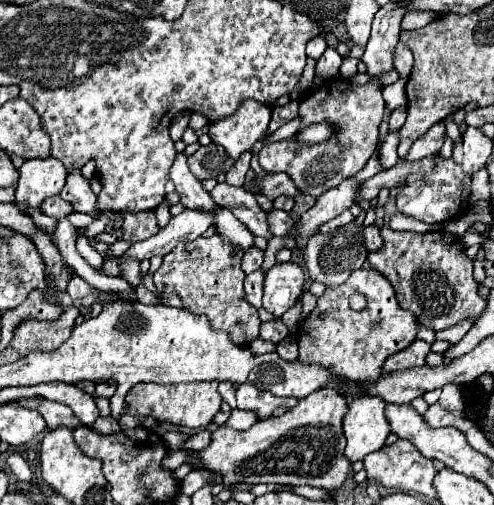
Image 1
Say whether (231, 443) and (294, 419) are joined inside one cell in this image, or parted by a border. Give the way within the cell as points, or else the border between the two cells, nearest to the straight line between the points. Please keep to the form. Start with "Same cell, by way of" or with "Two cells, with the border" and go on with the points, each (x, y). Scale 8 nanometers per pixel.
Same cell, by way of (261, 436)

